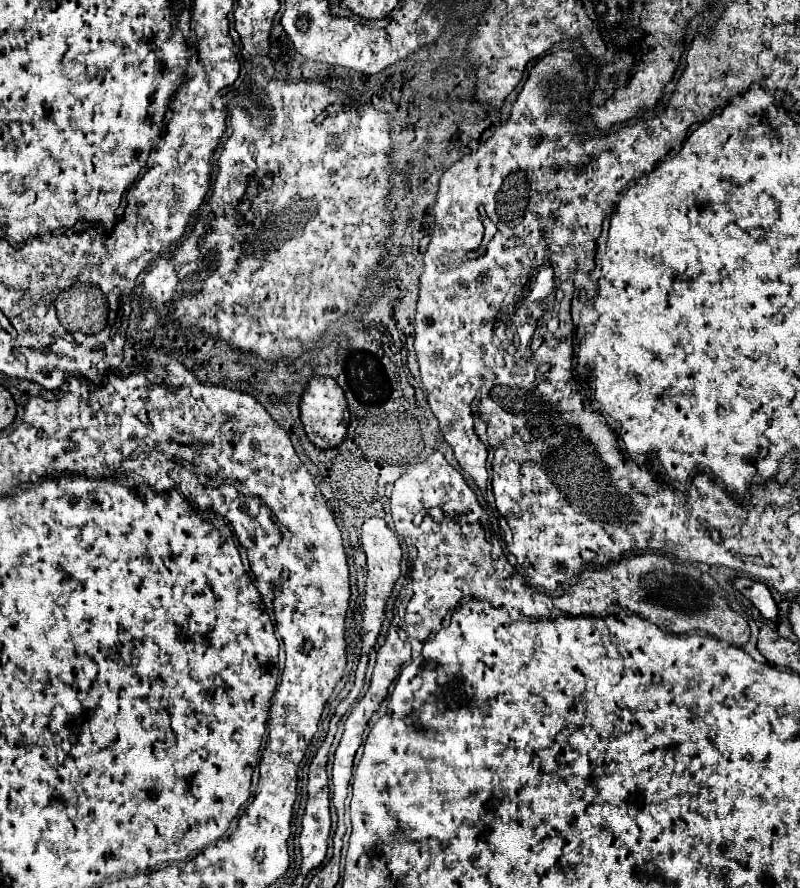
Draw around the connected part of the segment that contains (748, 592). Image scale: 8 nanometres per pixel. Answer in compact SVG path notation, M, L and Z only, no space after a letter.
M736 578L734 580L734 588L740 590L760 610L760 614L766 620L778 622L780 610L778 610L778 604L774 602L774 598L772 598L772 594L770 594L766 584L758 582L758 580L752 580L752 578Z

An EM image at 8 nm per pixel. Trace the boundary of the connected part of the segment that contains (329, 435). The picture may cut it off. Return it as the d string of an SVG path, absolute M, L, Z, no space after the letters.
M316 376L308 382L308 388L302 394L302 402L300 402L300 420L304 424L310 442L320 450L338 448L346 440L348 426L350 426L350 410L344 398L344 390L336 384L334 378Z

